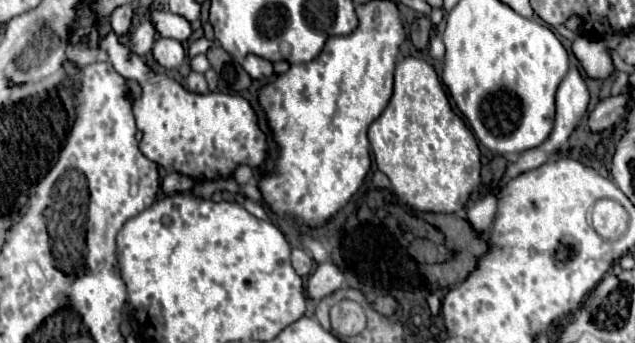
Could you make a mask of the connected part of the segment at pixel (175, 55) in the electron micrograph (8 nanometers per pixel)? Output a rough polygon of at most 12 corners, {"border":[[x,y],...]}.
{"border":[[157,39],[153,59],[167,71],[179,67],[185,49],[177,39]]}

